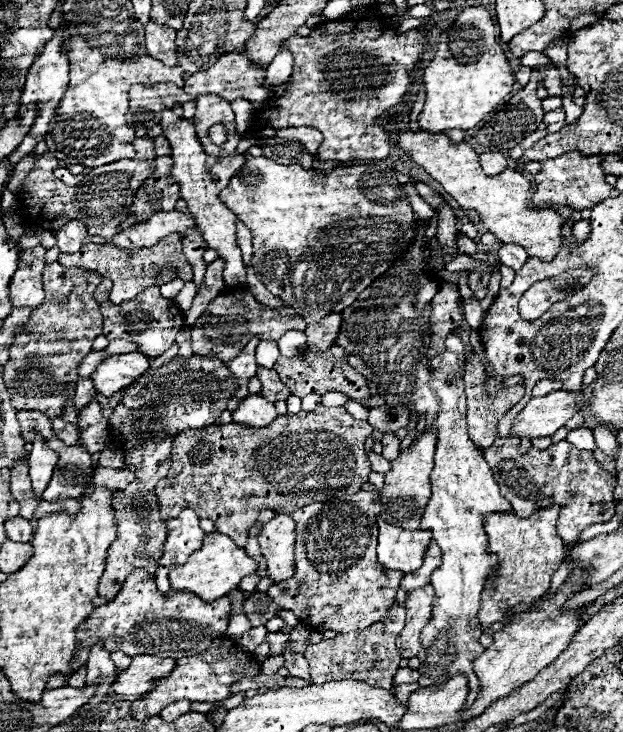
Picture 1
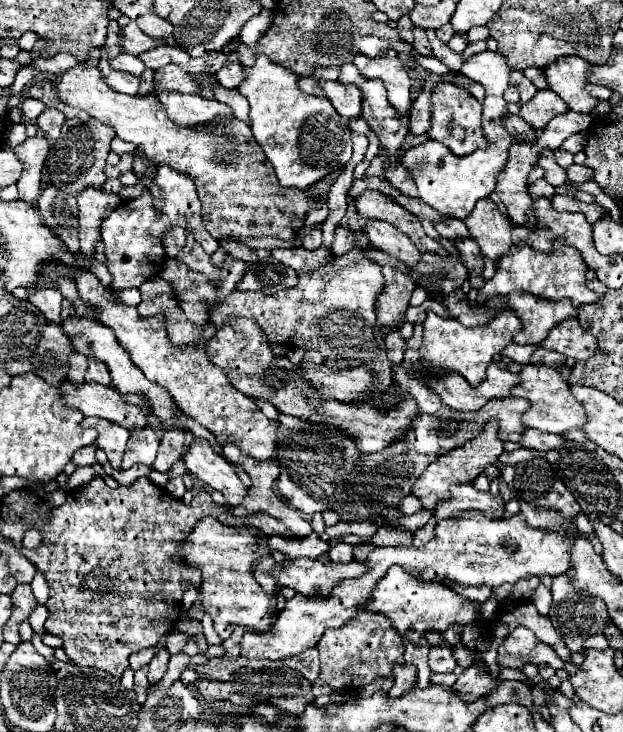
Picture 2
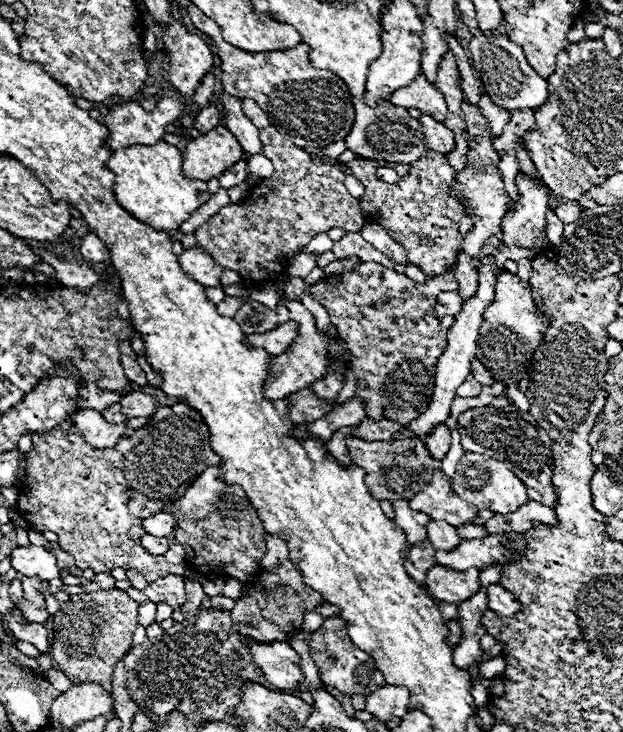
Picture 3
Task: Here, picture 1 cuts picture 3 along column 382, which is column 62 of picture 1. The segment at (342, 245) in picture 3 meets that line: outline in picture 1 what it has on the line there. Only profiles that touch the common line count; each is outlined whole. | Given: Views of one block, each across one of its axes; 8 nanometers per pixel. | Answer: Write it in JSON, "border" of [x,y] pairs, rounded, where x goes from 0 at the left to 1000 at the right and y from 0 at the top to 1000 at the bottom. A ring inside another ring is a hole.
{"border":[[[286,320],[263,325],[260,331],[241,336],[241,339],[222,339],[222,342],[189,339],[183,333],[148,333],[144,331],[138,336],[132,336],[132,342],[122,347],[96,347],[93,358],[100,363],[128,363],[138,369],[154,369],[154,374],[161,374],[164,380],[177,380],[183,385],[177,410],[183,415],[212,410],[212,404],[218,404],[225,396],[231,396],[238,391],[260,391],[283,380],[302,385],[311,377],[305,358],[292,347],[292,331],[289,331]]]}

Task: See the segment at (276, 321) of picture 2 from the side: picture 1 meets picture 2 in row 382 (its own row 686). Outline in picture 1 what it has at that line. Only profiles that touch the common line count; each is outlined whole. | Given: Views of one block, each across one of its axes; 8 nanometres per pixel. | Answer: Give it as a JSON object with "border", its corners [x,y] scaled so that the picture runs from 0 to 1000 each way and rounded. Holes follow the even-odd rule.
{"border":[[[629,825],[623,839],[600,850],[597,855],[559,866],[539,866],[530,874],[517,874],[510,880],[498,880],[488,891],[488,899],[498,910],[501,932],[533,932],[539,926],[571,926],[578,932],[591,932],[594,937],[629,940],[629,929],[636,915],[642,913],[642,891],[636,885],[636,869],[648,858],[652,833],[642,825]]]}

